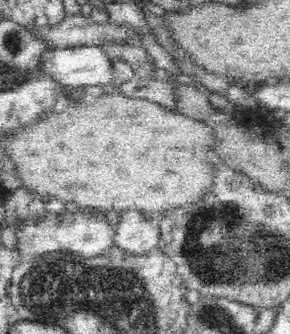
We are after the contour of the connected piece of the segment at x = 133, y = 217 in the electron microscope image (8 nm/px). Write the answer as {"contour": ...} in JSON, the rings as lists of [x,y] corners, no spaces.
{"contour":[[[129,210],[123,214],[119,222],[119,230],[115,234],[115,247],[125,251],[148,254],[163,242],[161,227],[155,226],[149,216],[141,210]]]}

